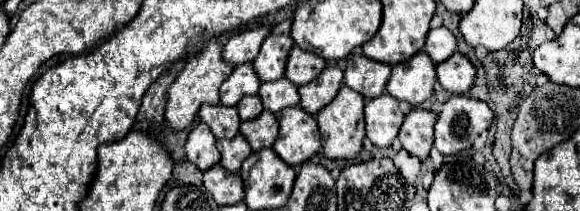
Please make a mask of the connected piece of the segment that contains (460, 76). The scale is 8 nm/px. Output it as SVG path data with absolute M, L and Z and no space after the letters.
M460 52L452 54L452 58L448 62L442 62L436 68L438 68L438 82L450 94L466 94L470 90L476 70L474 70L472 62L466 56L462 56Z

